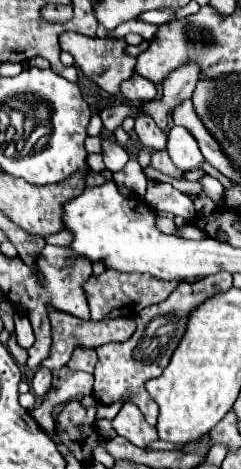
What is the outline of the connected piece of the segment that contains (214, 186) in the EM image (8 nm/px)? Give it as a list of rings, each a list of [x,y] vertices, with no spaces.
[[[206,175],[206,177],[202,179],[202,185],[204,185],[206,195],[208,195],[210,199],[214,199],[216,203],[222,203],[222,193],[224,193],[224,187],[222,187],[222,183],[220,183],[218,179],[214,179],[214,177]]]

